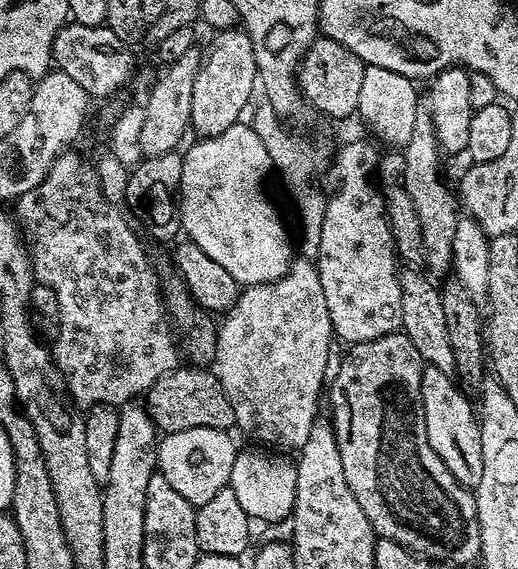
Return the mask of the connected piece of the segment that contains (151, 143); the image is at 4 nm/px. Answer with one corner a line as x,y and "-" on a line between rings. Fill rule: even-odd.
186,52
181,54
181,58
170,61
166,65
167,73
152,86
145,101
145,122
141,126
139,143
139,151
144,157
174,152
180,147
178,144
182,142
183,135
188,135
193,110
193,80
197,78
201,63
200,53
197,52

